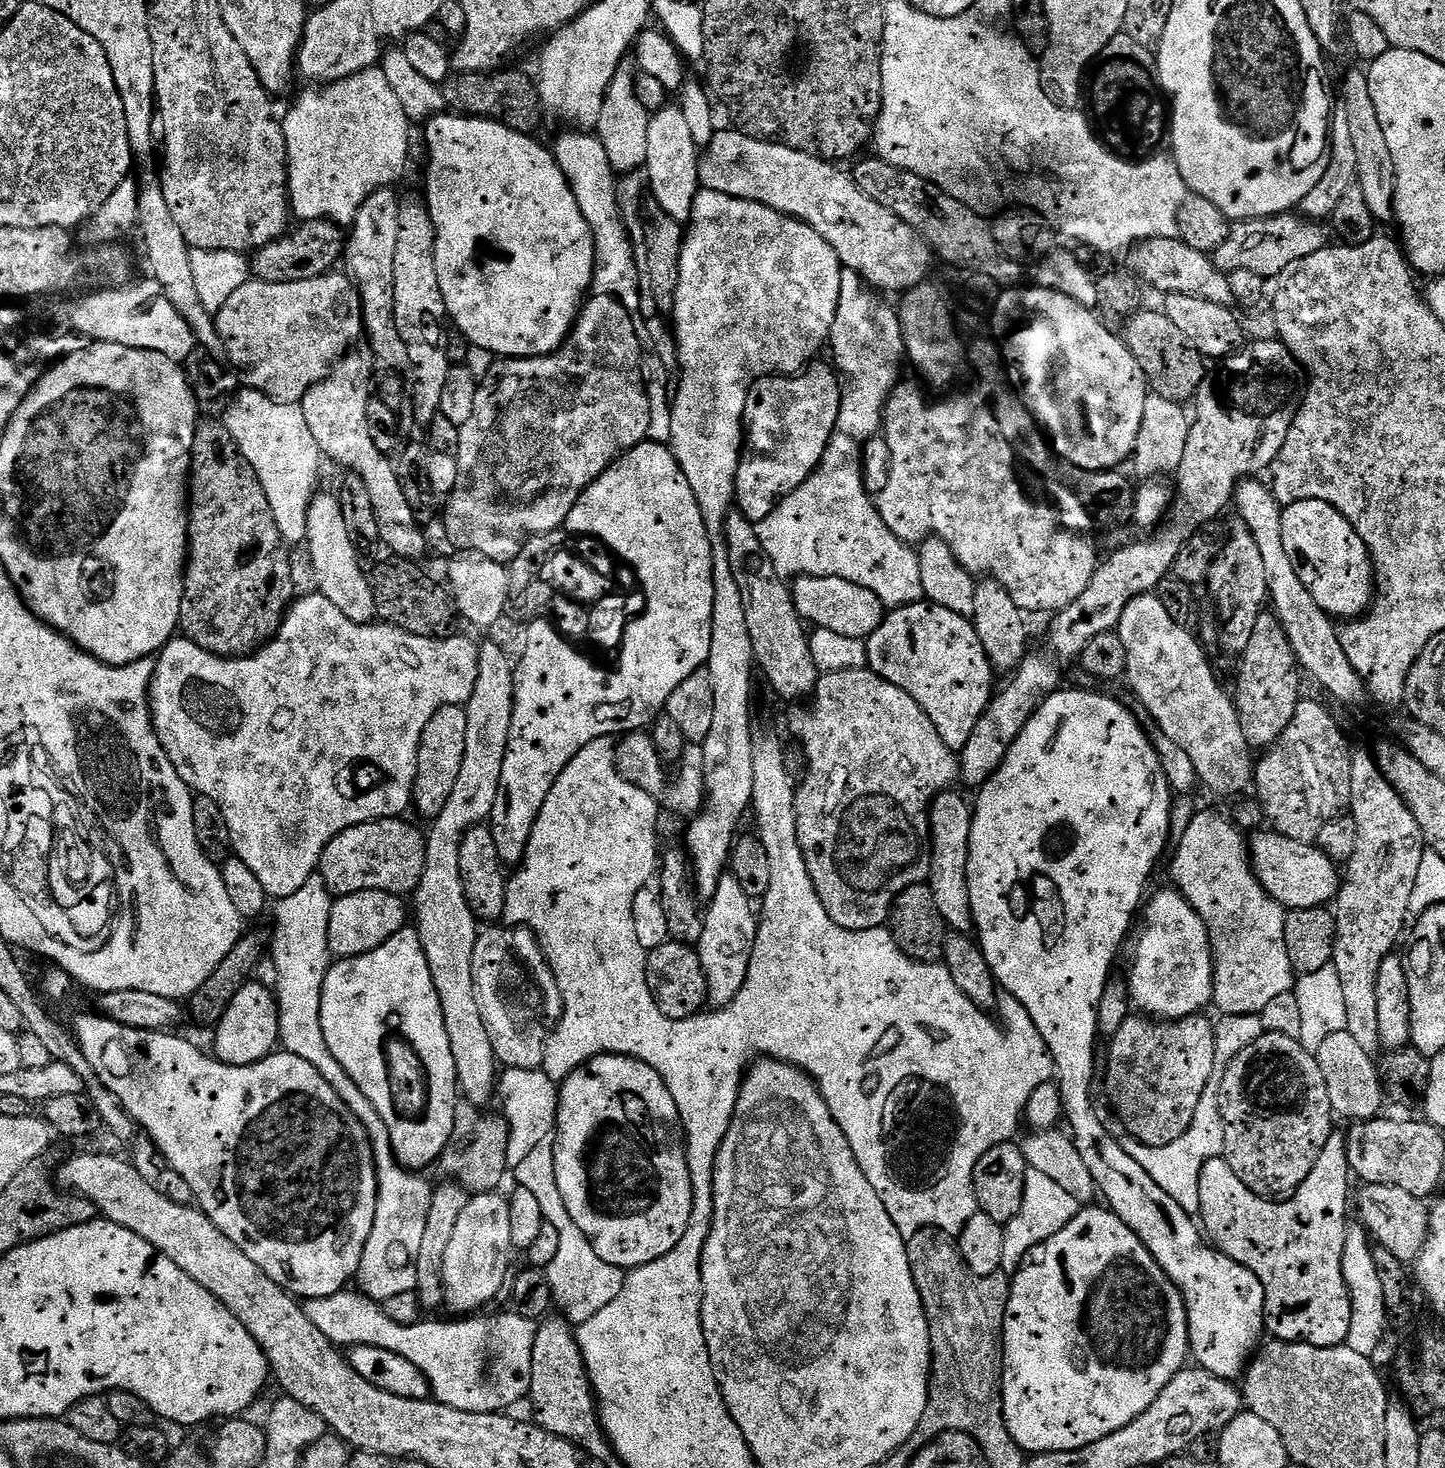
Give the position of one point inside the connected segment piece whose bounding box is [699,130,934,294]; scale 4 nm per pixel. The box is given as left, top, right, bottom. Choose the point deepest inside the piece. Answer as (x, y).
(886, 253)

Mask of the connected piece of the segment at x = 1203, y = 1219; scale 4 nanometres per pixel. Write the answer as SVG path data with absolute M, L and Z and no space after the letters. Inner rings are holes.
M1340 1130L1333 1131L1326 1142L1318 1162L1314 1162L1314 1170L1310 1170L1310 1178L1306 1178L1302 1186L1279 1202L1250 1191L1222 1158L1202 1166L1199 1223L1215 1247L1234 1258L1234 1262L1249 1268L1258 1282L1262 1282L1264 1322L1267 1331L1273 1332L1271 1335L1277 1340L1319 1348L1338 1348L1348 1339L1352 1303L1342 1274L1342 1250L1346 1246L1346 1230L1350 1223L1348 1180L1348 1141Z

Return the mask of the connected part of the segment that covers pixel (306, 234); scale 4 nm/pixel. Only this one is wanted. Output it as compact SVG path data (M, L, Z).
M306 220L296 227L285 232L280 239L251 253L250 272L255 279L271 284L302 282L327 276L339 265L336 264L339 260L341 263L346 252L346 232L341 225L326 220Z

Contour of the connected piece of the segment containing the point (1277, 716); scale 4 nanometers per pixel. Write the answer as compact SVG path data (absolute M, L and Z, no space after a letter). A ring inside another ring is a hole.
M1265 610L1258 618L1254 634L1250 634L1250 646L1246 646L1242 660L1240 686L1234 691L1236 713L1240 716L1242 734L1246 734L1249 748L1267 750L1276 743L1282 730L1290 726L1290 718L1294 718L1294 710L1298 710L1302 699L1302 669L1296 662L1290 638L1286 638L1286 630L1275 612Z

